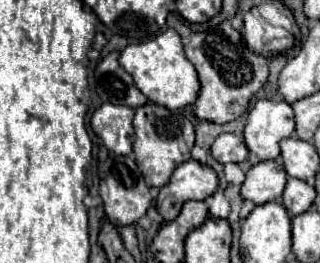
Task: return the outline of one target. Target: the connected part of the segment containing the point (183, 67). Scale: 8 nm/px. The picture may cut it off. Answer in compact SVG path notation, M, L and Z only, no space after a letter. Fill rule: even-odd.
M173 28L163 30L161 34L157 34L149 42L127 46L121 52L119 62L133 76L135 86L155 104L161 104L161 106L165 106L169 110L179 110L179 108L191 106L197 100L197 94L201 90L197 70L185 58L181 38Z

